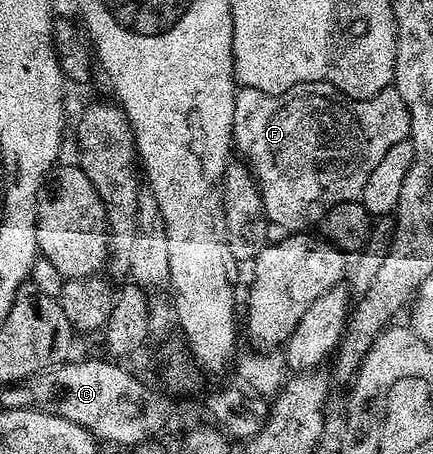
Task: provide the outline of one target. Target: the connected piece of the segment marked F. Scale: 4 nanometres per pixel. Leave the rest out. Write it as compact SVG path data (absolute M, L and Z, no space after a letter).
M316 81L315 83L299 83L291 87L291 91L286 93L264 93L255 91L255 87L238 88L235 95L235 123L233 124L233 144L236 152L241 152L249 169L252 170L253 179L257 182L257 187L261 193L262 207L264 214L270 222L281 231L305 231L310 227L316 226L320 218L329 212L331 207L335 207L344 201L356 201L363 191L363 183L367 183L367 178L371 176L371 170L383 159L383 154L387 152L387 147L395 147L395 143L406 140L409 135L409 112L403 103L403 99L397 93L397 90L390 87L379 91L371 99L357 101L354 97L345 97L337 88L326 81Z

